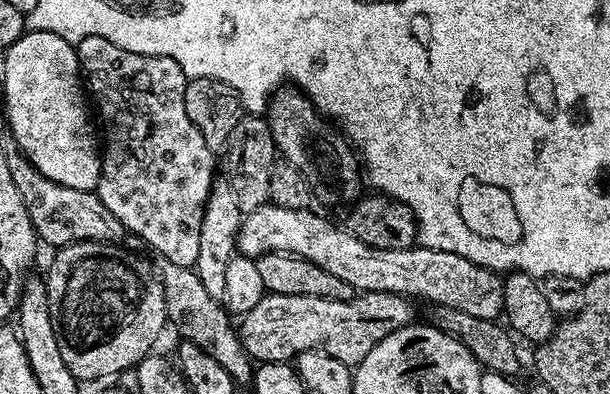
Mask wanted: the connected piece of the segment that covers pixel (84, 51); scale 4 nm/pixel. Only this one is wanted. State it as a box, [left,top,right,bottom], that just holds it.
[75,35,214,266]

